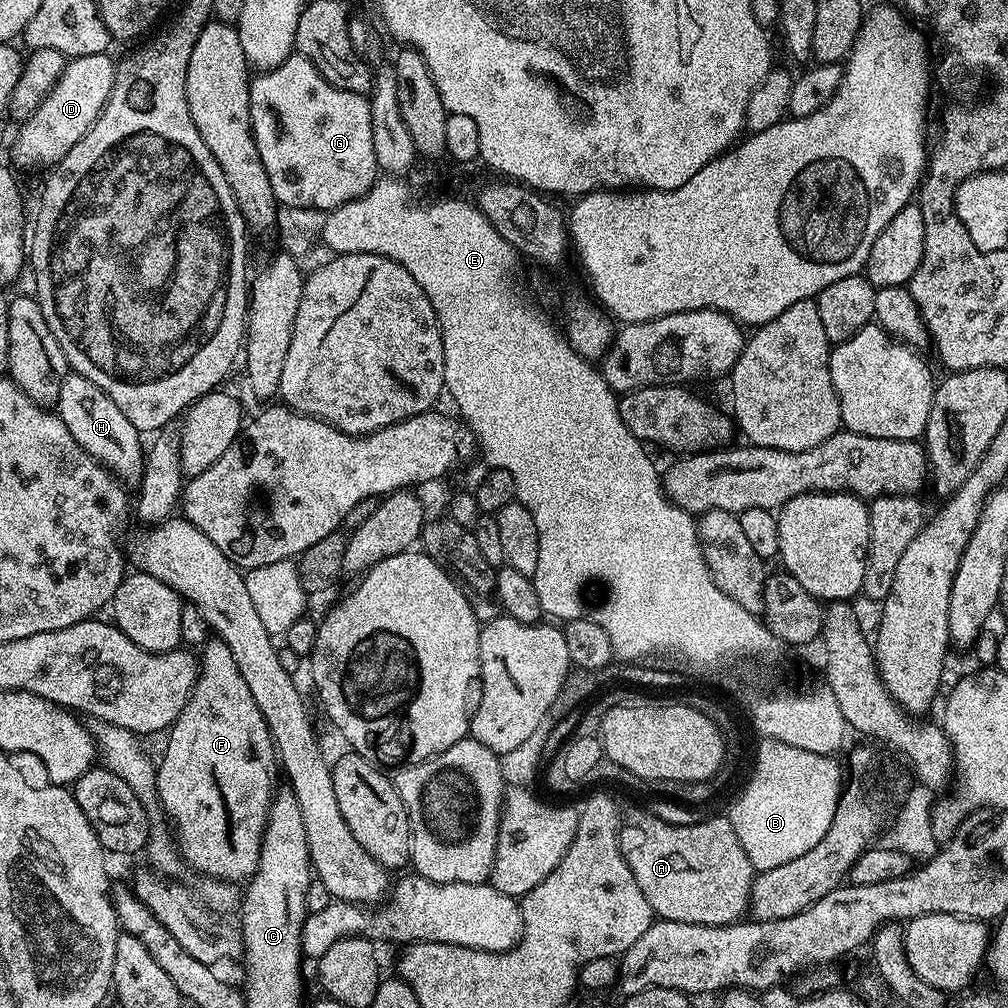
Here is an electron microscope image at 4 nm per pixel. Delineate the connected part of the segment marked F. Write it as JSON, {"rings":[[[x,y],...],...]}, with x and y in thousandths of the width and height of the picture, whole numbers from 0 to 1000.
{"rings":[[[210,633],[207,634],[205,639],[201,640],[199,647],[202,648],[197,648],[196,651],[198,672],[194,675],[194,683],[190,686],[190,691],[185,696],[181,708],[177,708],[177,712],[166,727],[166,730],[168,729],[167,739],[163,742],[163,751],[157,754],[155,792],[161,806],[163,802],[164,808],[171,813],[171,817],[175,820],[173,833],[177,838],[178,848],[186,860],[188,857],[188,860],[195,861],[198,865],[203,865],[204,868],[210,869],[206,871],[214,875],[235,875],[234,873],[245,875],[256,864],[258,840],[262,834],[262,820],[266,818],[266,805],[270,799],[270,791],[276,782],[276,777],[274,778],[274,766],[276,770],[274,739],[270,736],[270,729],[260,704],[256,704],[256,696],[252,696],[252,688],[248,688],[248,681],[244,681],[244,676],[240,674],[240,669],[236,665],[236,657],[232,657],[232,649],[228,649],[228,641],[224,641],[224,637],[220,637],[216,633]]]}

